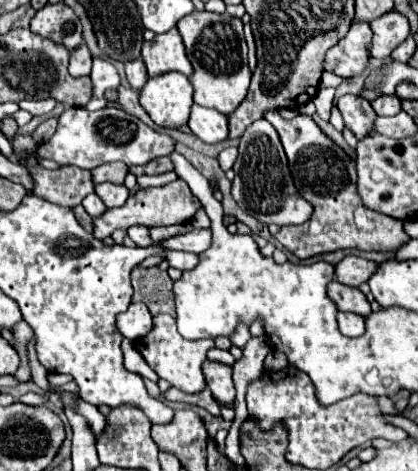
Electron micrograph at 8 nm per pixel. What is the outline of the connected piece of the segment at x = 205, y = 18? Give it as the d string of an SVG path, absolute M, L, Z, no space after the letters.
M193 11L191 15L183 17L183 21L179 21L177 29L185 41L185 51L193 65L193 75L189 77L193 85L193 101L229 115L245 99L251 81L241 19L235 19L227 13L217 15L209 11Z

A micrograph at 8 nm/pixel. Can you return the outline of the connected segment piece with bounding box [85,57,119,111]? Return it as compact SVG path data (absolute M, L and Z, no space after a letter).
M93 57L93 71L91 71L91 81L93 81L93 99L89 105L85 105L87 111L97 111L107 105L105 91L107 89L117 89L119 87L119 75L117 69L101 57Z

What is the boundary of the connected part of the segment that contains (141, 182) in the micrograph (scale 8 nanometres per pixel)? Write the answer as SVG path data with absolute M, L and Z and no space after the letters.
M169 171L154 176L142 175L137 177L137 183L141 189L147 187L159 187L168 184L177 178L178 176L174 171Z

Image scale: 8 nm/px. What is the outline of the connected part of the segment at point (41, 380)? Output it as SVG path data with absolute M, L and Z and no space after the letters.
M32 339L27 345L27 354L29 357L29 364L31 367L31 374L33 381L42 389L50 392L51 387L47 380L47 370L39 363L37 353L35 351L35 339Z

